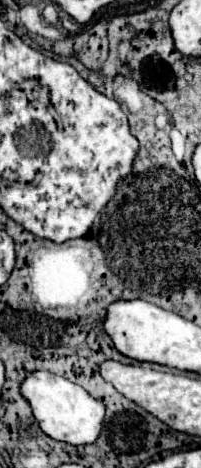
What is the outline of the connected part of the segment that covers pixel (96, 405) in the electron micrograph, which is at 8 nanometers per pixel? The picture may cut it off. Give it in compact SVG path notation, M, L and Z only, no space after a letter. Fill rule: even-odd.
M39 370L39 372L33 372L23 382L21 394L31 402L33 416L37 418L39 428L53 440L79 446L79 444L93 444L93 440L97 440L97 436L101 434L103 418L105 418L105 404L89 396L79 384L73 384L51 372Z

